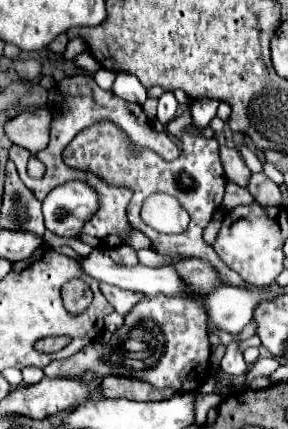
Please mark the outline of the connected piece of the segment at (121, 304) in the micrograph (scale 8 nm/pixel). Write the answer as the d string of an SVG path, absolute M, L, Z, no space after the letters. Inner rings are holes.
M99 284L99 290L103 292L103 296L113 304L113 308L119 312L119 314L127 314L133 304L141 302L143 296L137 294L137 292L131 292L131 290L121 290L117 286L109 286L109 284Z

